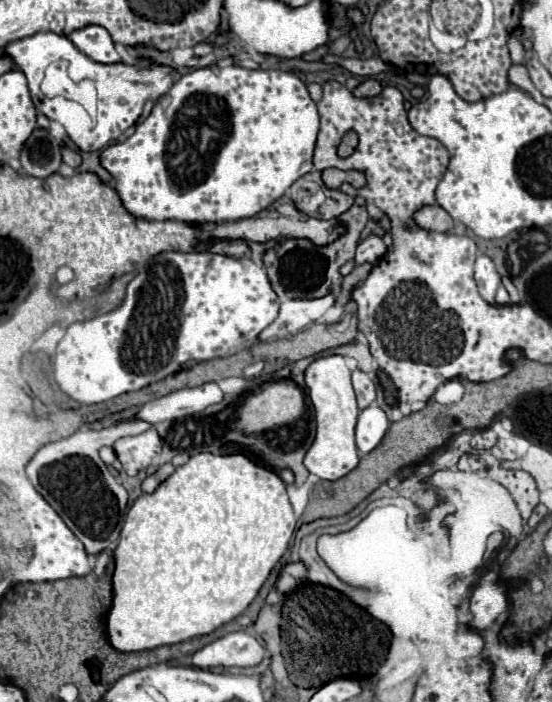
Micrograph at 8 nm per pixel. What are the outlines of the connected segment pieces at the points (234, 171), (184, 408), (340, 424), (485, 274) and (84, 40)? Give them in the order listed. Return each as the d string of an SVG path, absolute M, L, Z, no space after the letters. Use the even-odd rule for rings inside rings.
M227 65L219 73L213 73L211 69L195 69L187 75L183 75L161 99L157 99L151 115L137 125L137 129L131 137L127 137L123 143L115 143L115 145L107 147L101 153L101 165L115 177L115 189L121 195L121 201L131 215L137 215L141 219L173 219L173 221L185 221L191 225L235 221L235 219L243 219L247 215L257 215L259 211L267 209L299 177L313 171L313 149L315 149L317 131L319 131L319 115L317 115L315 101L309 97L307 87L301 85L301 79L297 75L281 71L281 69L251 71L251 69L243 69L237 65Z
M205 383L201 387L191 387L191 389L179 389L175 393L169 393L165 397L153 399L145 405L139 407L133 419L147 421L151 425L193 415L197 411L203 411L205 407L219 403L223 399L223 393L217 383Z
M329 355L315 359L305 371L305 385L315 407L317 437L305 455L305 467L309 473L323 481L337 481L353 471L359 463L355 445L355 425L359 409L355 403L355 391L351 385L351 371L341 355Z
M479 255L475 261L475 281L479 287L479 295L489 305L495 305L495 293L497 293L497 287L501 283L501 277L495 271L495 265L487 255Z
M89 25L89 27L77 29L69 35L69 39L81 53L85 53L89 59L93 59L97 63L103 63L103 65L123 63L123 59L119 57L119 53L113 47L111 35L99 25Z

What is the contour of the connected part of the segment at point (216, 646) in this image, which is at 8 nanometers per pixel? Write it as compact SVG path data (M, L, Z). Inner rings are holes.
M247 631L229 633L193 655L193 665L201 669L211 667L257 667L263 659L263 645Z

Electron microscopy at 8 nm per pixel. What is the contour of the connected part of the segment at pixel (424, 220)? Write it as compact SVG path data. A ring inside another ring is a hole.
M425 205L421 207L415 215L413 215L413 221L425 229L425 231L441 231L441 233L447 233L451 231L453 227L453 219L449 217L449 213L439 207L439 205Z

